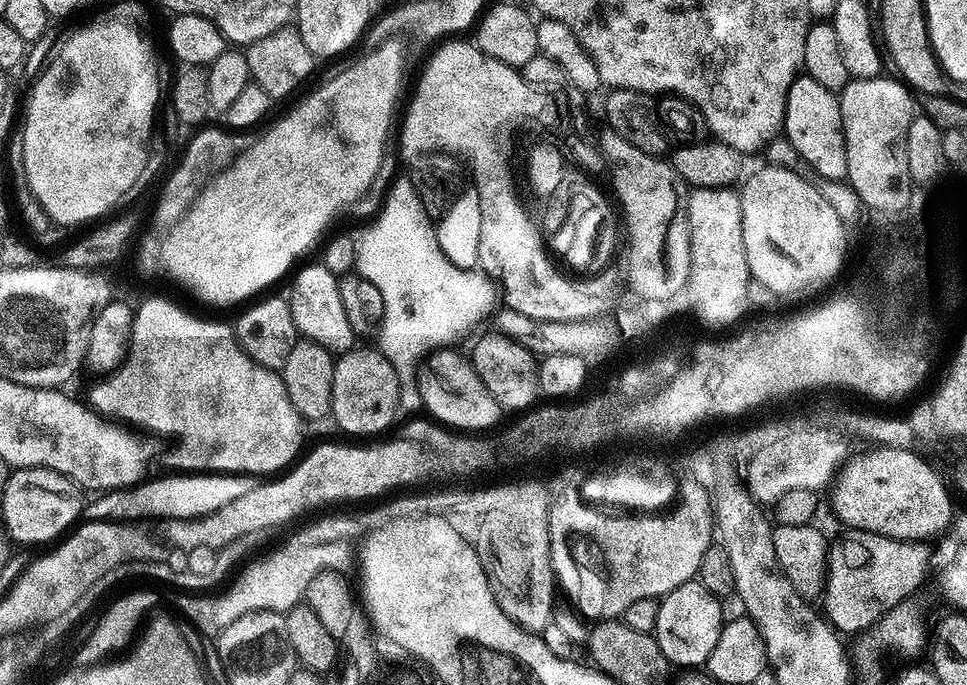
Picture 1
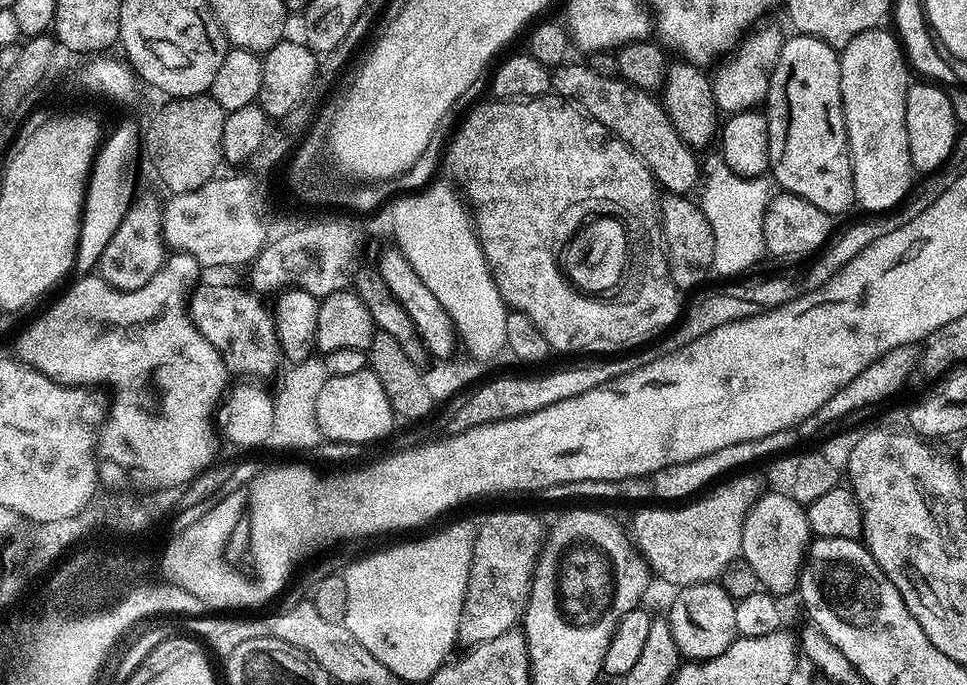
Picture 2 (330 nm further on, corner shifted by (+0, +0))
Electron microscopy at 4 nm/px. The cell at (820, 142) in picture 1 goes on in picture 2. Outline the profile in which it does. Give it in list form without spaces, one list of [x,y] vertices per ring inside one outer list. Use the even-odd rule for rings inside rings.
[[[788,36],[769,82],[766,115],[771,179],[776,179],[783,191],[806,198],[810,206],[818,206],[833,218],[853,207],[856,191],[852,159],[848,157],[837,49],[813,36]]]

